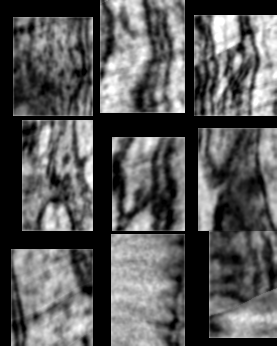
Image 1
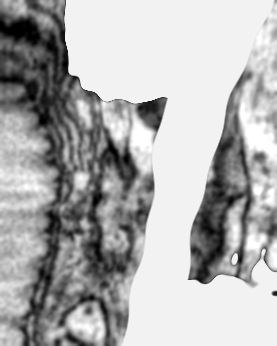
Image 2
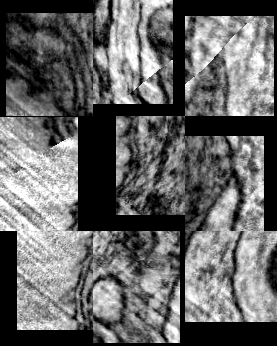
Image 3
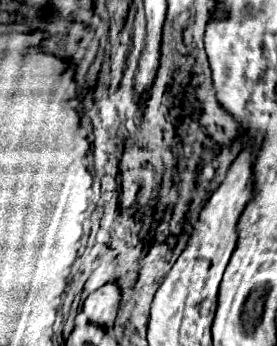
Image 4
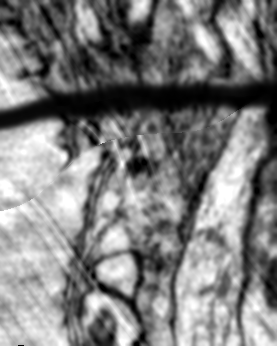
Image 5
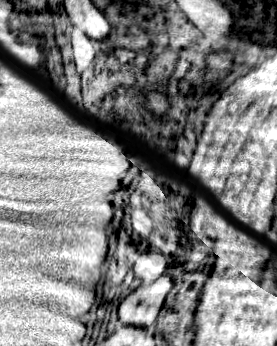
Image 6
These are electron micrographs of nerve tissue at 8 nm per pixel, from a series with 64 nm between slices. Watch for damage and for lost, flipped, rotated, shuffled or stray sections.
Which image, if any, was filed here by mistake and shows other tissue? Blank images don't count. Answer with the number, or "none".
none

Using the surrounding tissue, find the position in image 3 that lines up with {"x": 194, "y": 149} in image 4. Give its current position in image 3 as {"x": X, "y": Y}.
{"x": 194, "y": 161}

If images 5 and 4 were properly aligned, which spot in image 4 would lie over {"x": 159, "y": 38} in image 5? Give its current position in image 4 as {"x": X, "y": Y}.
{"x": 166, "y": 11}

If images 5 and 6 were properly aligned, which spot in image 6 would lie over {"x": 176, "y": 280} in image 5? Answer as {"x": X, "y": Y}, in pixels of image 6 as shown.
{"x": 191, "y": 302}

